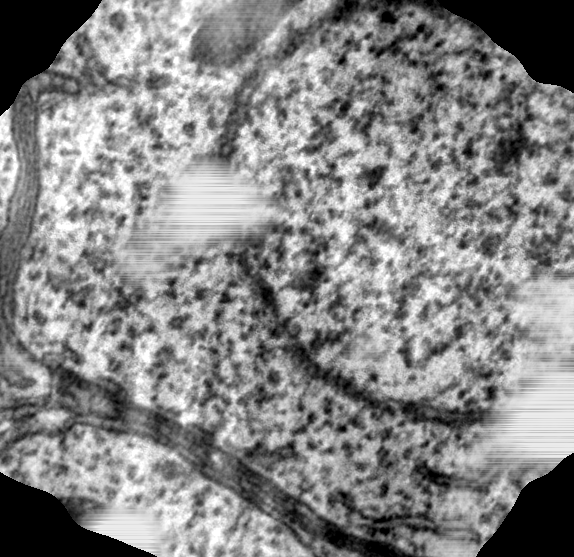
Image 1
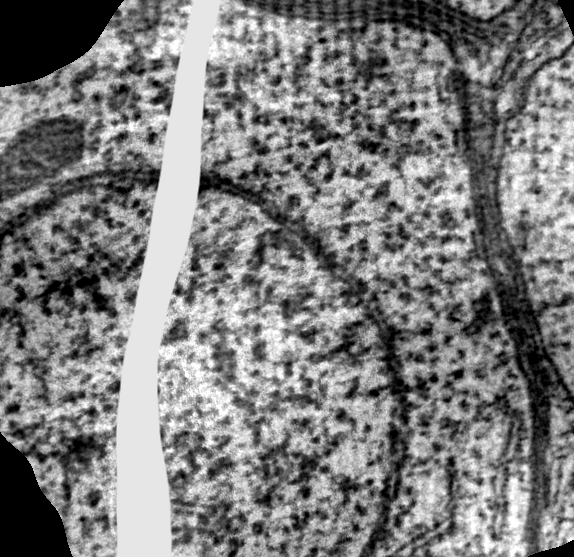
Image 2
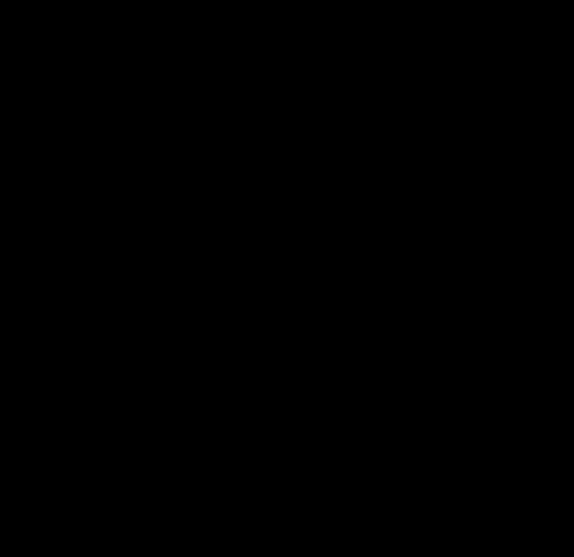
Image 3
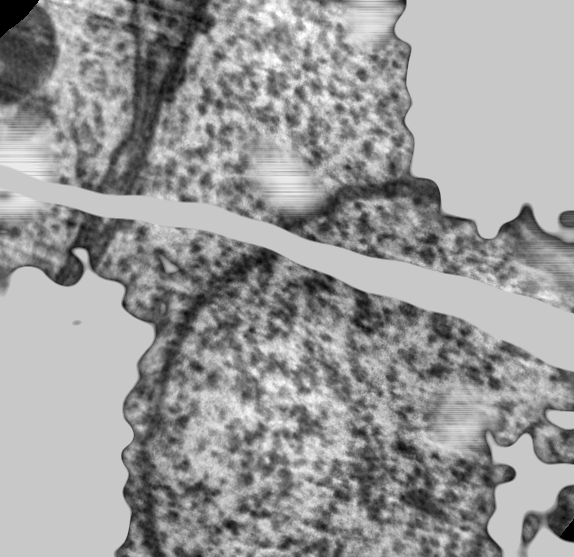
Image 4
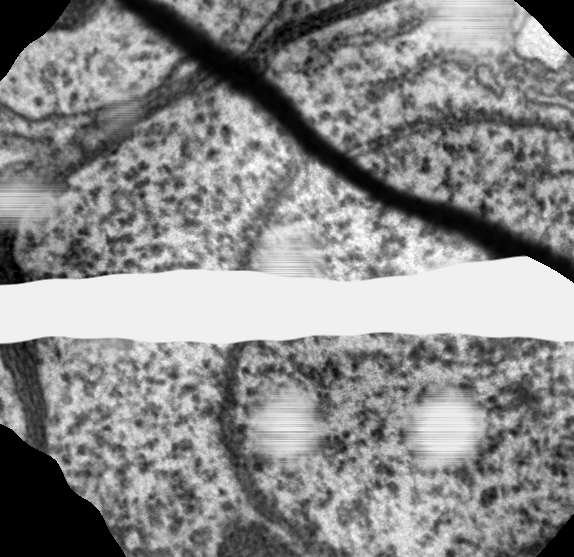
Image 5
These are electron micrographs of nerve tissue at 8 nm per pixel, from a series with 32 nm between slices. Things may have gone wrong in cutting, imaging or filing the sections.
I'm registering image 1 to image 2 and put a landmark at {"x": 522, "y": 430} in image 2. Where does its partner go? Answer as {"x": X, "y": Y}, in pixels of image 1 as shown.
{"x": 366, "y": 529}

